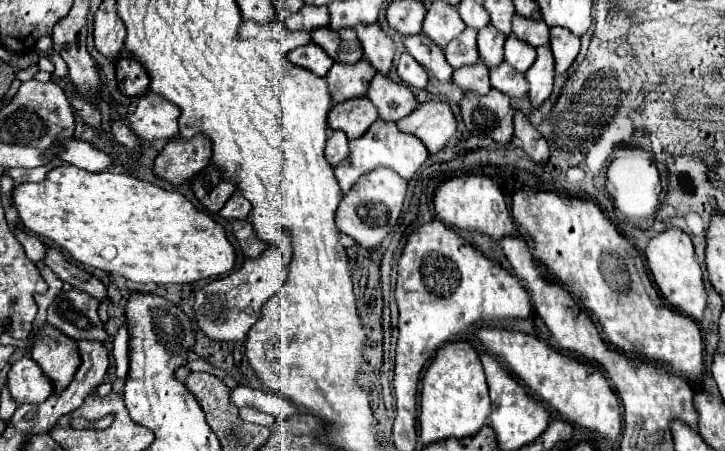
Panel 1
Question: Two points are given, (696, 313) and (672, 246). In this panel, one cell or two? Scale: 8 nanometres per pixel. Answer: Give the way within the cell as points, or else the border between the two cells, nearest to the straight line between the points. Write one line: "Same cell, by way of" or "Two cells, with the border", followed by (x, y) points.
Same cell, by way of (680, 280)

